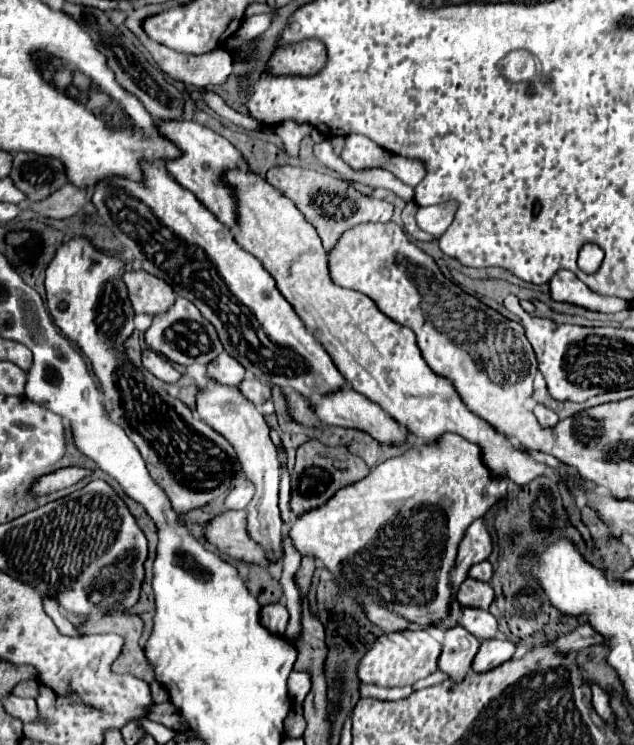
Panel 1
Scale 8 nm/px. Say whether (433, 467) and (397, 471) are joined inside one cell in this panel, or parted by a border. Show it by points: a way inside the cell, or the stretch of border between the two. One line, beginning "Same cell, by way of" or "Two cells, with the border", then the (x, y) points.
Same cell, by way of (412, 461)

